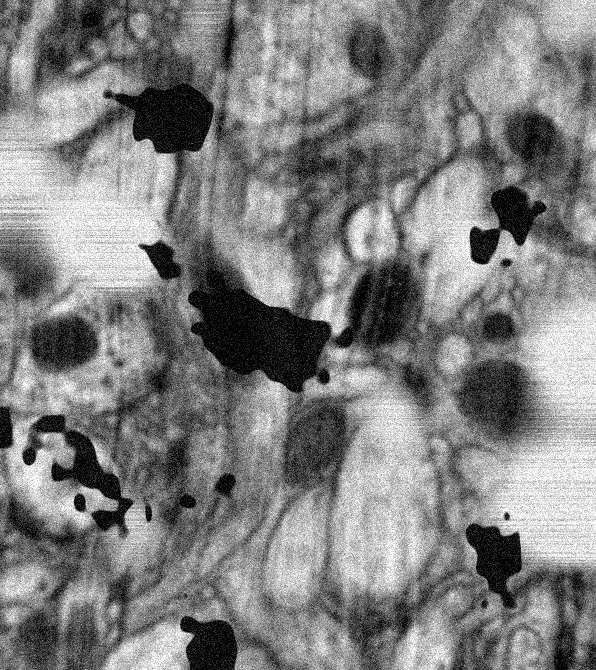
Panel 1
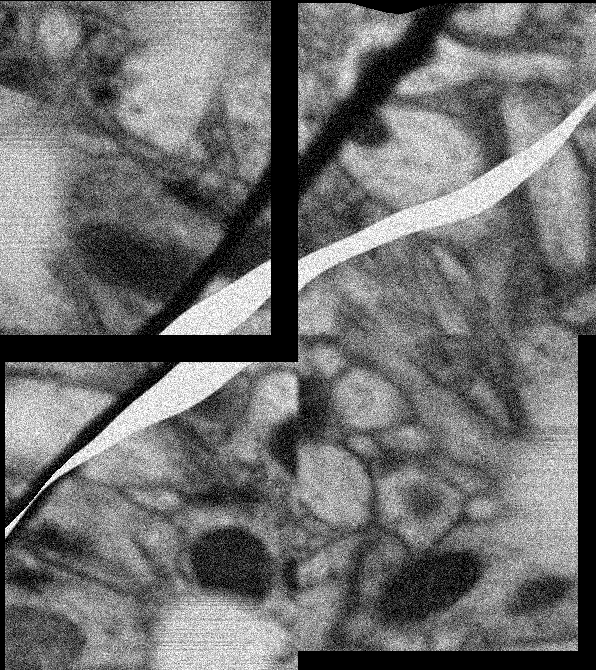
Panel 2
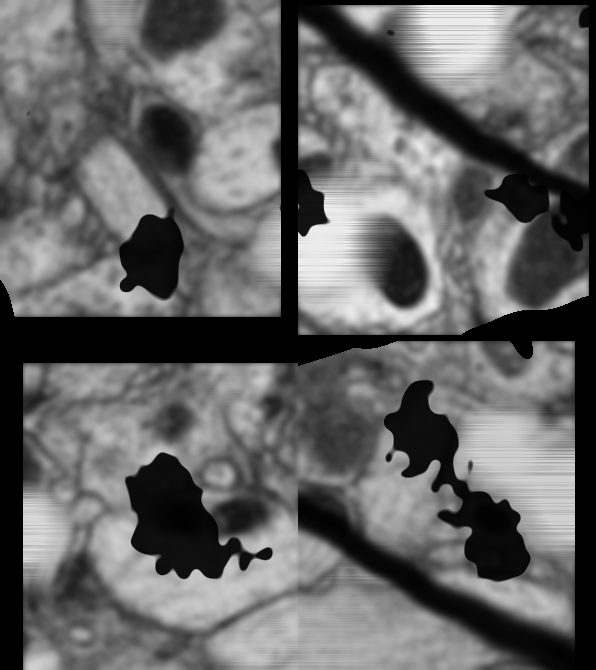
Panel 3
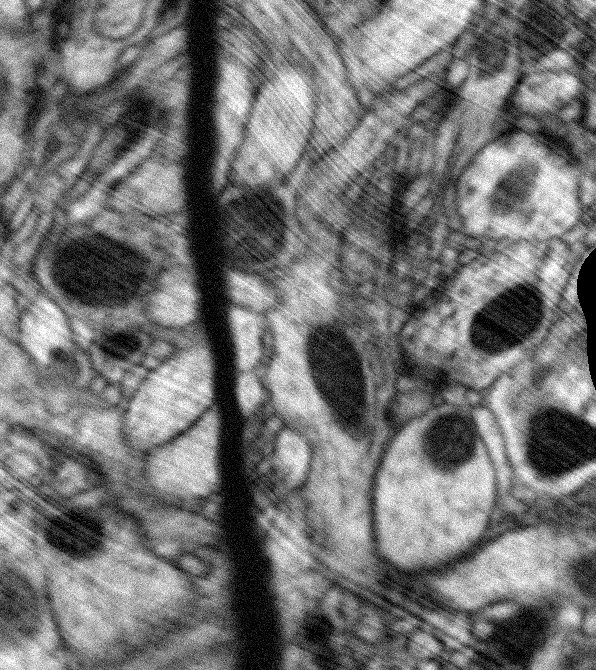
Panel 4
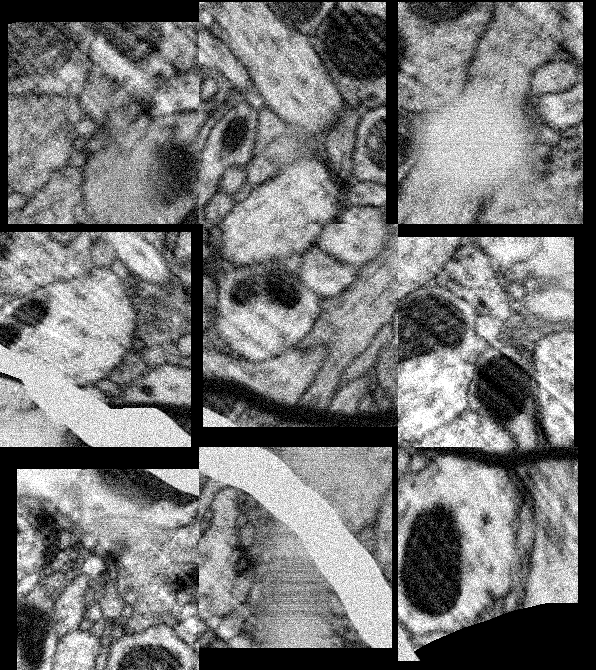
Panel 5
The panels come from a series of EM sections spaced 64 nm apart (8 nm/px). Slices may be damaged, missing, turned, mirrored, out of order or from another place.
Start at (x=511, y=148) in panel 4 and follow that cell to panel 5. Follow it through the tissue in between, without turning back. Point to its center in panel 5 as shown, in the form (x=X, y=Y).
(x=214, y=579)

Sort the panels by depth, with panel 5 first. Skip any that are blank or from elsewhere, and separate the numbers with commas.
5, 3, 2, 1, 4

